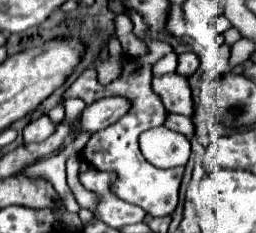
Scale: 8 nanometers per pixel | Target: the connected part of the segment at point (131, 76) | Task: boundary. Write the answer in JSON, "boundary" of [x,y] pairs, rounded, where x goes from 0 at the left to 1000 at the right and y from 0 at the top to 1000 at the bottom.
{"boundary":[[[551,94],[551,112],[535,120],[527,112],[527,137],[551,172],[574,180],[582,197],[582,232],[574,240],[551,240],[551,249],[512,249],[512,240],[488,240],[480,258],[480,318],[473,335],[457,335],[449,352],[434,352],[426,369],[395,369],[379,352],[379,309],[371,309],[371,283],[363,275],[348,300],[332,300],[293,352],[285,369],[254,395],[254,429],[262,421],[324,421],[332,446],[363,446],[395,421],[418,421],[418,412],[496,412],[512,429],[512,472],[449,532],[434,532],[426,549],[395,558],[395,567],[371,567],[355,584],[355,601],[340,609],[332,644],[324,644],[324,678],[355,704],[371,704],[379,730],[434,730],[434,738],[457,738],[457,781],[441,790],[441,815],[449,833],[504,867],[504,876],[535,876],[551,884],[582,927],[660,927],[684,910],[691,876],[699,876],[699,790],[707,790],[707,764],[715,764],[715,738],[723,721],[668,721],[668,730],[629,730],[629,721],[605,721],[590,712],[551,644],[543,644],[543,575],[582,558],[582,549],[605,549],[605,541],[637,541],[645,515],[652,515],[652,472],[629,438],[629,421],[613,421],[613,403],[598,403],[598,378],[590,378],[590,292],[613,258],[629,258],[645,232],[660,232],[676,206],[637,180],[637,172],[598,172],[598,163],[574,163],[574,120],[566,120],[566,94]]]}

